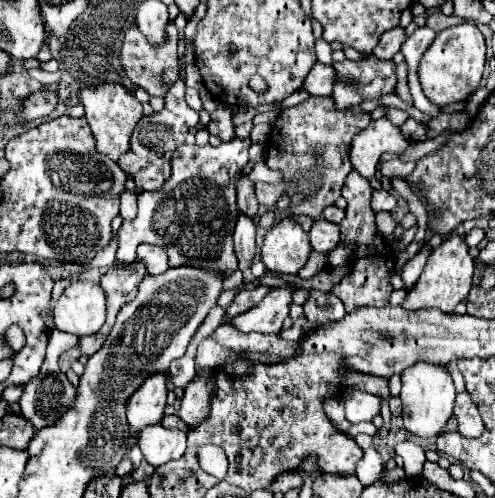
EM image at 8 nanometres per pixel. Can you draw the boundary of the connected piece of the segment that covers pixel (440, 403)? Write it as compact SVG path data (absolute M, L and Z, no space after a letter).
M416 363L402 371L402 421L404 429L416 437L430 439L444 433L448 419L452 417L452 407L456 399L454 383L444 365L430 365L430 363Z

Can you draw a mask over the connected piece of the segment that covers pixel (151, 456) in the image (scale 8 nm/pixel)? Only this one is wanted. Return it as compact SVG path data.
M150 425L138 433L138 445L144 453L144 459L152 467L160 467L184 455L186 433L180 429L164 429L162 425Z

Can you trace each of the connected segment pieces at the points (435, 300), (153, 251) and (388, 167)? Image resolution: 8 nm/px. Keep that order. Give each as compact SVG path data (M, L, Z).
M450 237L450 239L442 241L442 245L430 253L424 273L414 283L414 287L408 289L408 295L402 303L402 307L408 311L440 309L450 315L450 313L454 313L454 307L468 297L470 287L472 287L472 273L474 273L474 261L468 255L468 245L460 237Z
M140 245L138 247L138 259L142 259L148 265L150 275L160 275L168 269L168 255L162 247Z
M392 159L388 163L382 165L382 175L394 179L394 177L408 177L416 167L416 162L400 161L400 159Z

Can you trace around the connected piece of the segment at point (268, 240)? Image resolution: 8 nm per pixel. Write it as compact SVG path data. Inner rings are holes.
M284 217L266 233L262 261L270 271L296 275L308 261L310 251L308 233L292 217Z

